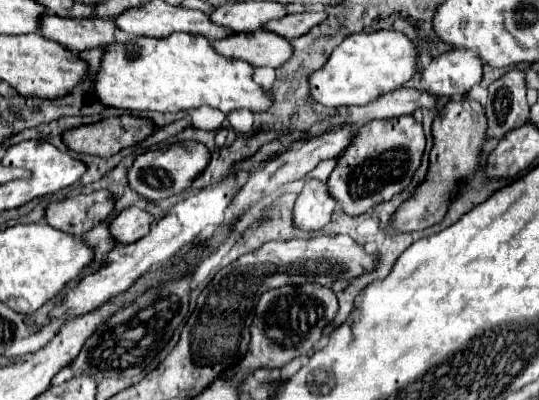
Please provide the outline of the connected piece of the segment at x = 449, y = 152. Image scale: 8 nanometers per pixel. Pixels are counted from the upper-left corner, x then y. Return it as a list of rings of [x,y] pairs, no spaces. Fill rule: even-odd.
[[[450,100],[434,118],[432,122],[432,136],[434,146],[430,152],[430,168],[426,174],[426,180],[416,186],[414,194],[396,210],[392,230],[396,232],[414,232],[430,228],[448,212],[448,204],[452,200],[452,194],[456,194],[460,178],[466,174],[472,174],[478,168],[478,156],[482,142],[486,138],[486,116],[484,108],[476,100]]]

